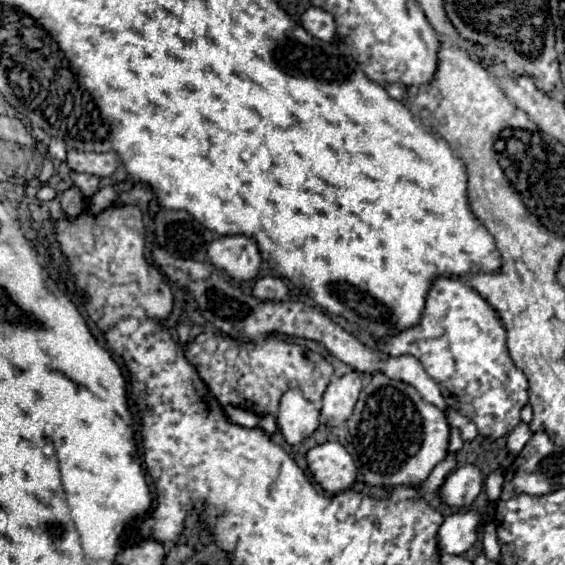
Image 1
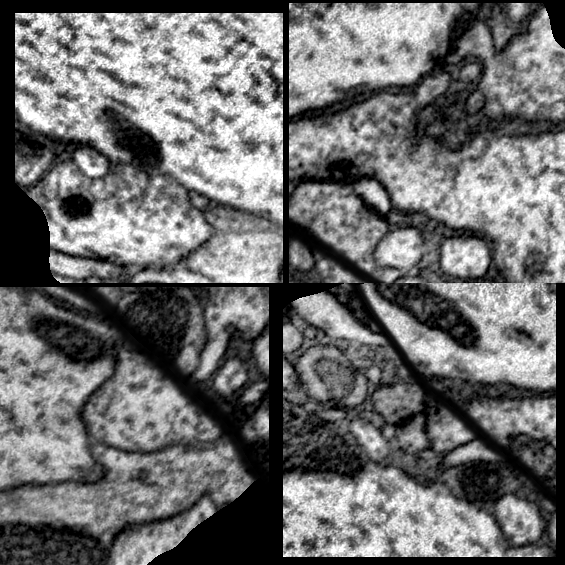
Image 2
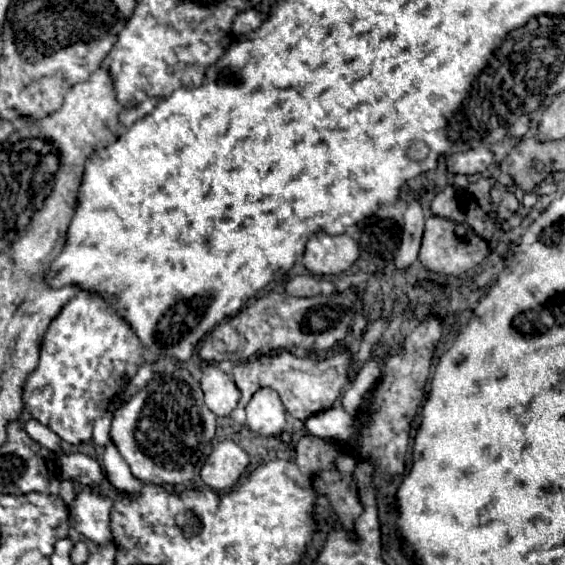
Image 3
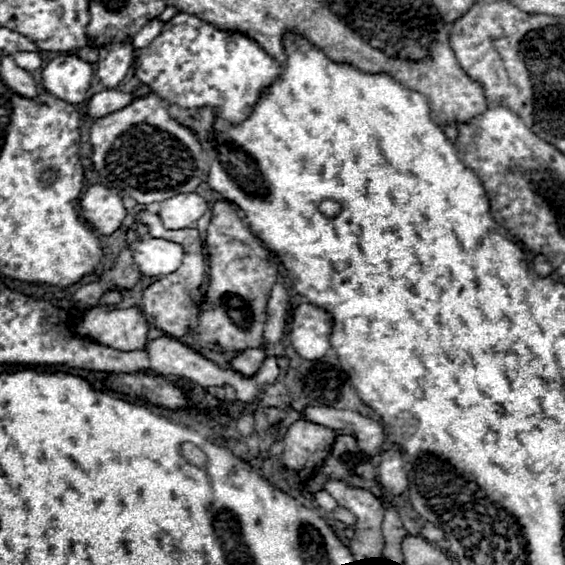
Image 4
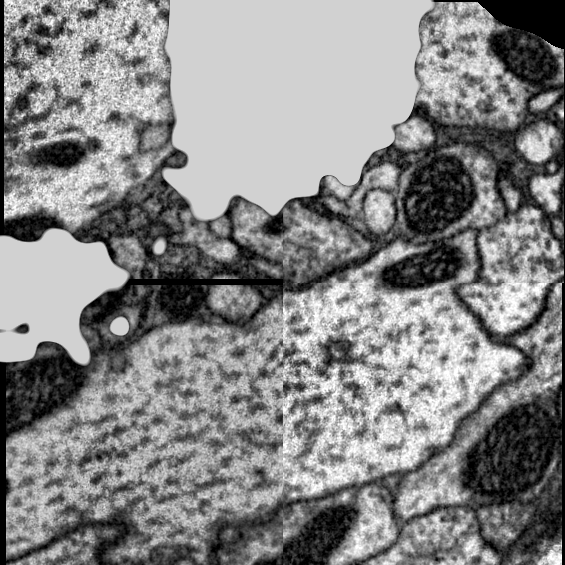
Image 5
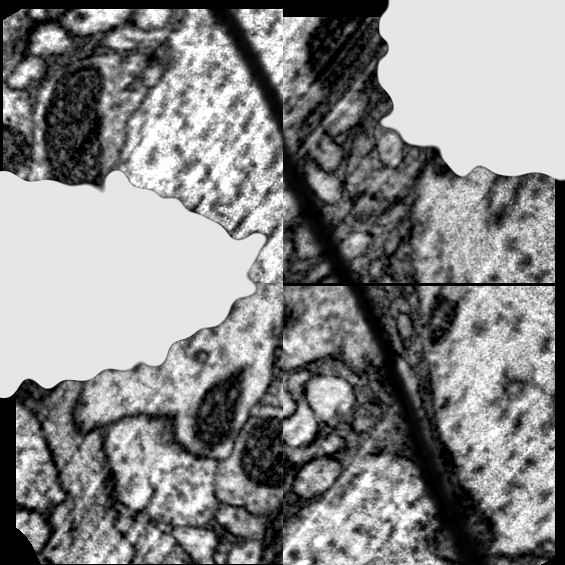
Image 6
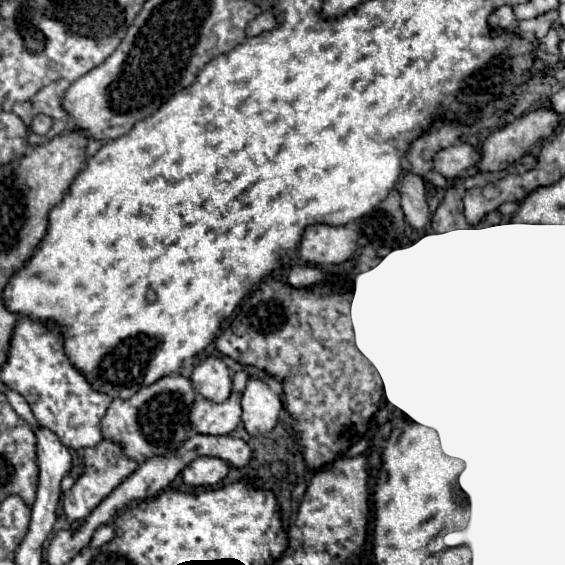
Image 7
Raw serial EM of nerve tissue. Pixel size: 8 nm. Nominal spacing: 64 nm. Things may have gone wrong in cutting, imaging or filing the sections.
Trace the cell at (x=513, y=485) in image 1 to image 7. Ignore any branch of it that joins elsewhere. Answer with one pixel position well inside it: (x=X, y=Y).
(x=6, y=465)

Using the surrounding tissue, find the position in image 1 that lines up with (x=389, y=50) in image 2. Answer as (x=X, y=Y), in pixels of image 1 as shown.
(x=119, y=493)

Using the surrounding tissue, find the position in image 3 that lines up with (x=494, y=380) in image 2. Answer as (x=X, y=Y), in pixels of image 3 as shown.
(x=473, y=330)

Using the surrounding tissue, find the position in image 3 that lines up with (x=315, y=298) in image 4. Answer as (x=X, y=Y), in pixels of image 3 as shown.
(x=296, y=249)

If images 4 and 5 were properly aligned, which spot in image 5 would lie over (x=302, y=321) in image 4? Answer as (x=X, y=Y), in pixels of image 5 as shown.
(x=246, y=292)

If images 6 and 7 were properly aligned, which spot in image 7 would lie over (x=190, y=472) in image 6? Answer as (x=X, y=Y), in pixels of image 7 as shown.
(x=86, y=393)

